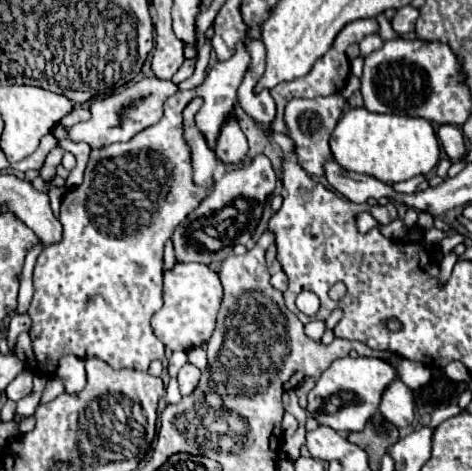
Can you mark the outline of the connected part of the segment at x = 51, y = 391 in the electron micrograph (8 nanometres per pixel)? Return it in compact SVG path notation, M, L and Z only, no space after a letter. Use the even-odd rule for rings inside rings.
M51 377L51 379L47 381L47 385L45 385L45 393L43 393L39 405L53 401L53 399L59 397L63 391L65 391L65 389L63 389L63 385L61 385L61 379L59 379L59 377Z

